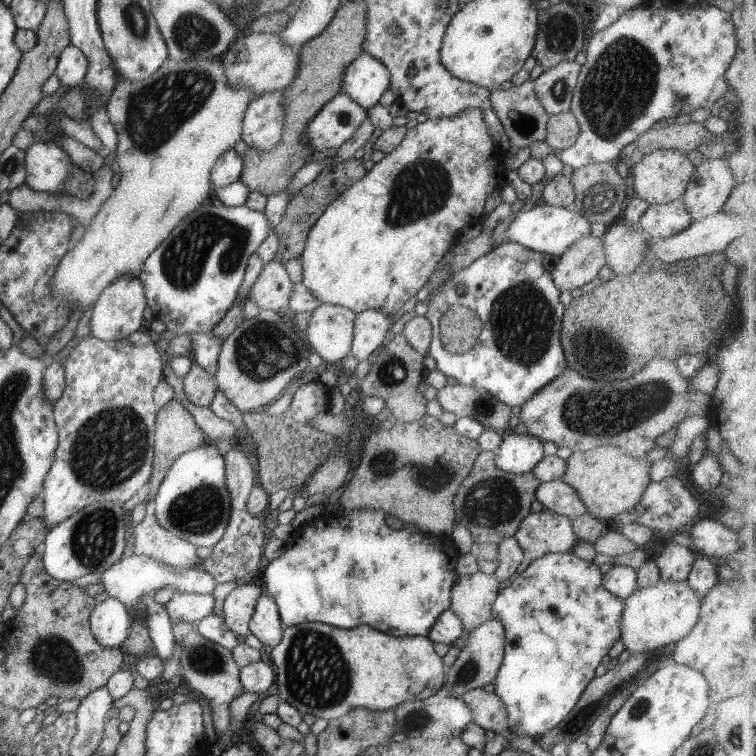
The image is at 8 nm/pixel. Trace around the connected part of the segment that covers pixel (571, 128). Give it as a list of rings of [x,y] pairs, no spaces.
[[[568,110],[548,118],[544,141],[553,151],[561,151],[575,143],[578,133],[578,123]]]

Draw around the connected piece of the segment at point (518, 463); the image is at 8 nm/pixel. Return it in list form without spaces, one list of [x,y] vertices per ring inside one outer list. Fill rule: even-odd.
[[[509,430],[502,434],[501,445],[497,448],[495,452],[494,464],[502,472],[510,473],[513,475],[521,475],[524,473],[529,473],[537,462],[543,456],[542,443],[534,435],[527,435],[525,433],[518,434],[513,430]]]

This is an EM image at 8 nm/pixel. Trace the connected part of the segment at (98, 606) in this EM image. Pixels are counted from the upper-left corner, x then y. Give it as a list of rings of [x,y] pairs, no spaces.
[[[111,596],[103,602],[96,602],[89,612],[91,634],[105,648],[120,648],[127,638],[132,620],[128,609]]]

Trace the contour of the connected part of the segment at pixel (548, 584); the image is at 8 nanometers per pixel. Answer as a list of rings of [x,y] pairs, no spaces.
[[[571,551],[565,553],[546,553],[544,556],[531,561],[529,566],[507,586],[498,592],[498,596],[492,603],[490,611],[491,617],[498,619],[504,627],[505,643],[503,646],[503,657],[499,670],[493,680],[492,684],[495,687],[494,695],[503,702],[505,706],[505,714],[507,714],[507,726],[509,731],[515,732],[520,736],[531,737],[535,739],[541,734],[545,734],[547,730],[551,730],[553,726],[557,726],[575,705],[575,702],[579,699],[581,692],[585,689],[585,686],[589,684],[589,680],[594,678],[595,668],[601,662],[603,656],[610,652],[613,644],[620,639],[621,633],[621,618],[623,611],[623,602],[621,599],[617,599],[613,594],[610,594],[602,586],[602,575],[598,568],[592,564],[592,562],[586,562],[580,560],[577,556],[574,556]]]

